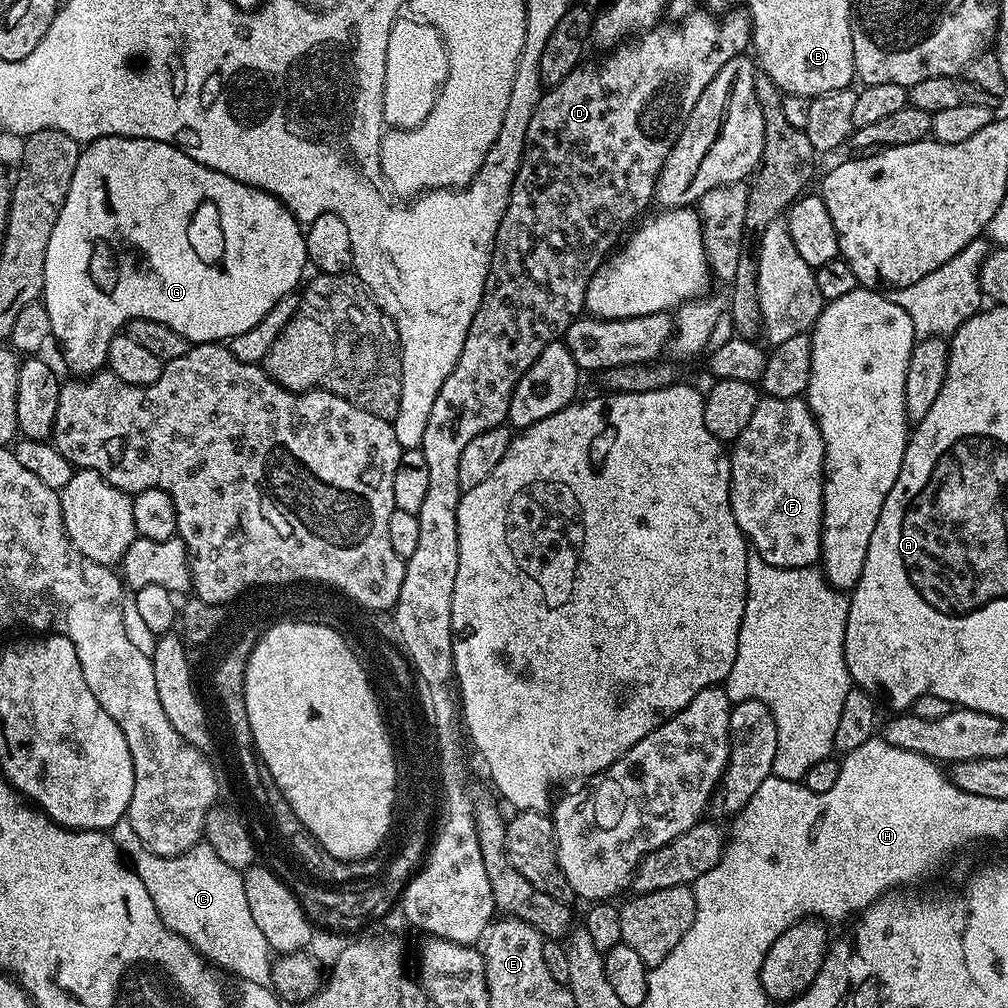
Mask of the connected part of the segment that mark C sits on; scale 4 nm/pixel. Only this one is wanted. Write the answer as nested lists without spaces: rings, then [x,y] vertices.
[[[127,818],[118,821],[111,828],[110,835],[116,847],[126,857],[127,863],[138,874],[138,878],[142,878],[142,886],[146,886],[146,894],[150,894],[154,910],[158,910],[161,922],[170,931],[186,938],[186,942],[193,944],[196,951],[217,968],[223,968],[224,971],[246,978],[250,982],[268,984],[271,981],[274,956],[266,938],[262,938],[262,930],[258,930],[254,917],[250,914],[250,905],[246,903],[244,877],[237,869],[226,866],[226,862],[222,862],[222,858],[218,858],[218,854],[214,854],[214,850],[206,842],[198,843],[177,856],[155,856],[144,845],[142,838],[134,834],[134,826],[130,826]]]

